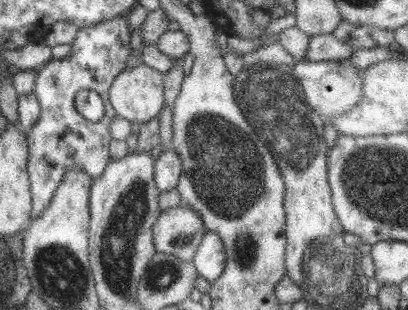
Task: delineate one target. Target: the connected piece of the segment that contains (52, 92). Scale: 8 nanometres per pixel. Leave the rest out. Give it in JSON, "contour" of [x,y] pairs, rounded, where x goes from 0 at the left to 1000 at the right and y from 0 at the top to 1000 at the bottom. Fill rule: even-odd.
{"contour":[[[284,55],[196,90],[169,171],[154,187],[115,200],[93,226],[81,297],[100,339],[100,368],[81,413],[61,426],[69,465],[66,552],[81,642],[76,710],[108,687],[162,552],[201,548],[225,581],[255,561],[272,516],[267,468],[275,442],[267,410],[287,368],[267,323],[270,277],[282,248],[311,219],[309,200],[326,161],[319,155],[319,135],[314,55]],[[196,287],[238,294],[252,319],[257,368],[243,390],[211,387],[186,355],[181,313]]]}

